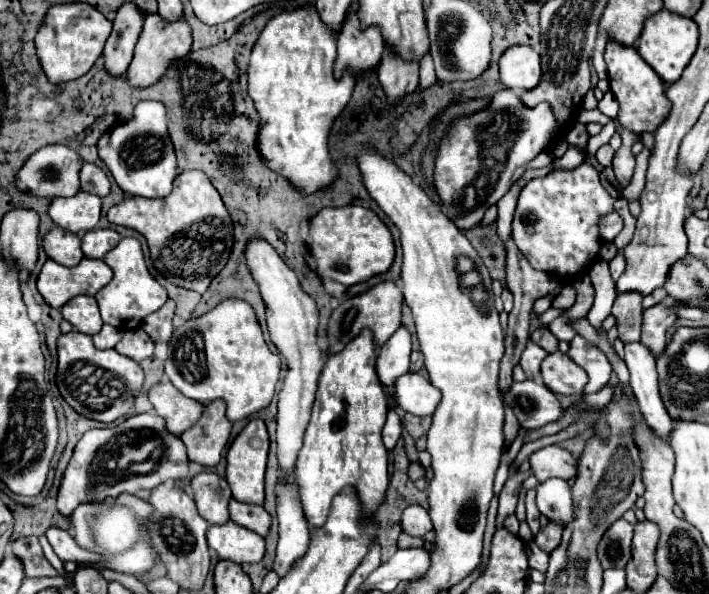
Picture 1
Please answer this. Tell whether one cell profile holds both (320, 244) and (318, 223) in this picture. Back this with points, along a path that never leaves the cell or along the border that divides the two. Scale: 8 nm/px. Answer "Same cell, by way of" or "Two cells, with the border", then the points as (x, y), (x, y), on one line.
Same cell, by way of (319, 234)

